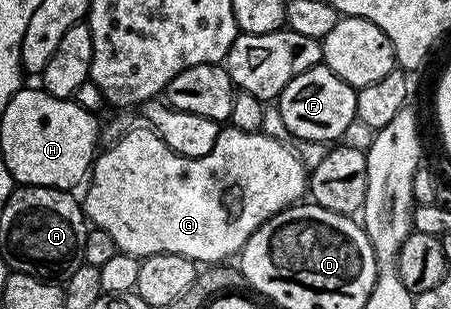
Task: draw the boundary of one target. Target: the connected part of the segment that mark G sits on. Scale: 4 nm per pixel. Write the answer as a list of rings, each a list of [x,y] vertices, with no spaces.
[[[132,126],[130,130],[124,132],[118,140],[107,147],[108,151],[100,150],[96,154],[95,162],[92,163],[89,172],[89,182],[86,184],[86,187],[88,186],[87,192],[81,195],[81,206],[83,214],[87,216],[88,224],[92,228],[109,233],[109,237],[113,237],[116,248],[122,254],[133,255],[136,259],[142,261],[150,257],[150,255],[173,253],[181,257],[189,257],[196,265],[219,265],[224,261],[230,260],[227,259],[230,255],[232,257],[238,256],[242,252],[244,245],[249,241],[252,233],[265,221],[269,221],[269,217],[281,213],[286,207],[295,206],[308,194],[308,168],[306,166],[303,168],[302,161],[281,140],[274,139],[273,136],[267,135],[268,133],[227,129],[220,134],[217,145],[213,145],[213,153],[205,153],[205,157],[190,159],[189,157],[181,157],[173,149],[169,149],[169,145],[165,145],[165,141],[161,141],[161,137],[156,135],[150,126],[142,126]]]

